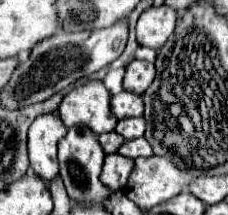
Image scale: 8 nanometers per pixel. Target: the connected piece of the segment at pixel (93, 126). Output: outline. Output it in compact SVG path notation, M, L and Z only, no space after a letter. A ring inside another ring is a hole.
M91 80L65 94L59 116L67 128L89 128L95 136L113 132L117 118L109 110L109 92L103 82Z

